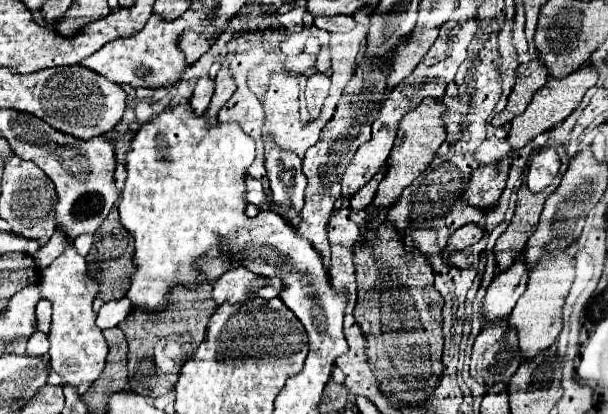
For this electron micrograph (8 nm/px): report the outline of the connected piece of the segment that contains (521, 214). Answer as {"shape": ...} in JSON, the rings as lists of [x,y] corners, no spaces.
{"shape":[[[561,174],[555,178],[555,182],[545,188],[539,194],[531,194],[527,184],[523,182],[523,186],[517,192],[517,208],[515,208],[515,216],[511,220],[511,224],[507,226],[507,230],[499,236],[493,254],[495,254],[495,264],[497,264],[497,272],[505,272],[507,268],[511,268],[511,264],[515,264],[517,260],[521,260],[525,244],[529,240],[529,236],[535,232],[541,210],[545,200],[549,198],[549,194],[555,192],[555,188],[559,186]]]}

